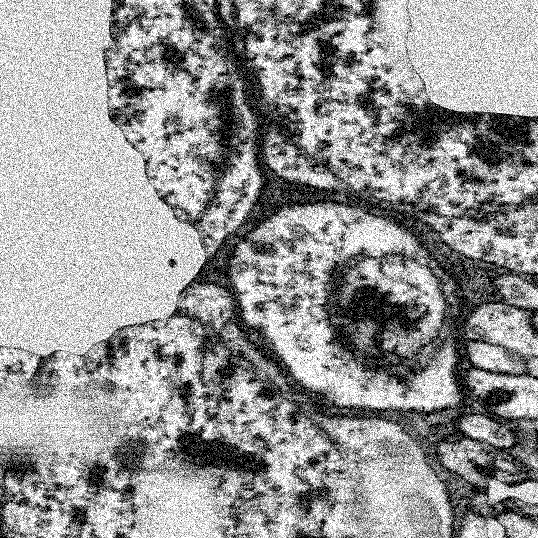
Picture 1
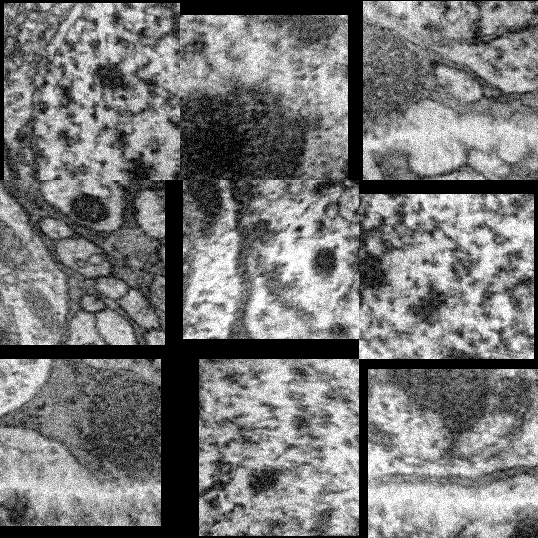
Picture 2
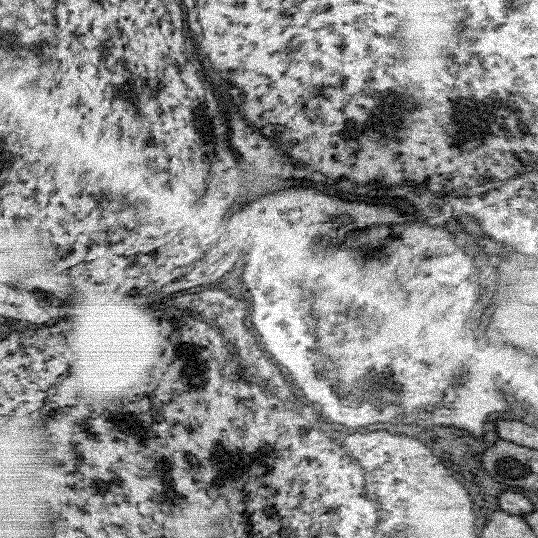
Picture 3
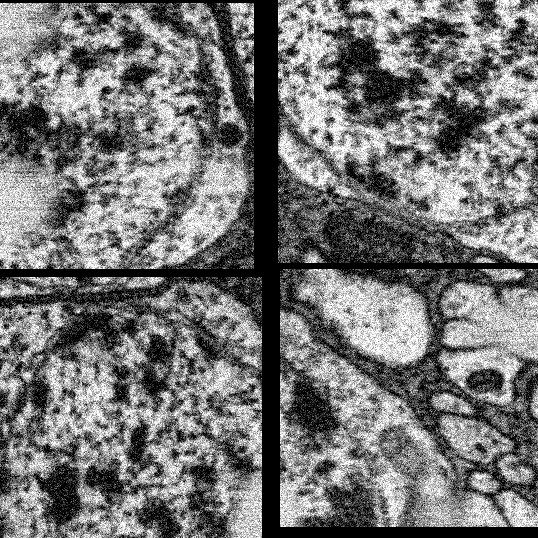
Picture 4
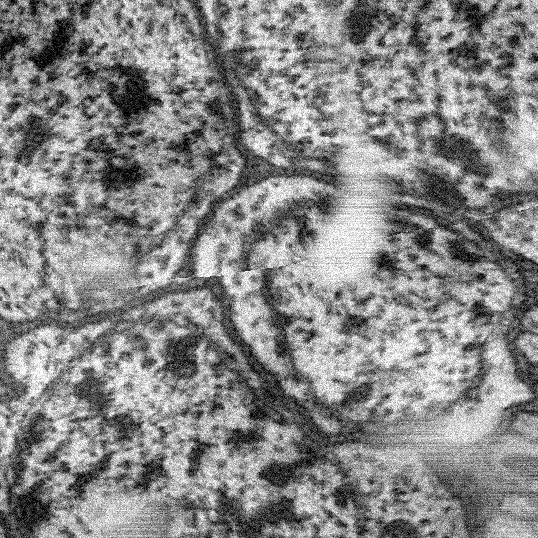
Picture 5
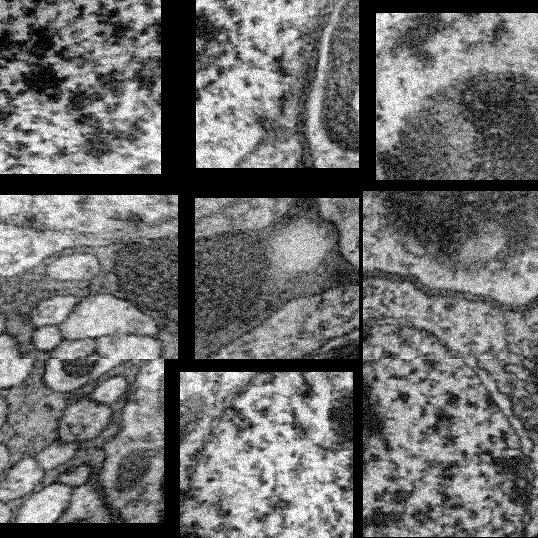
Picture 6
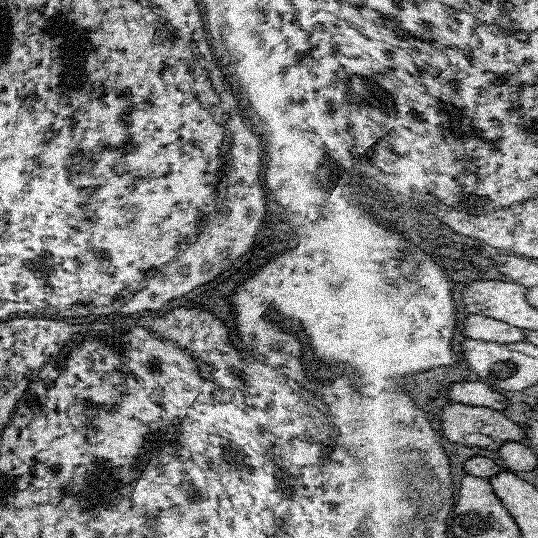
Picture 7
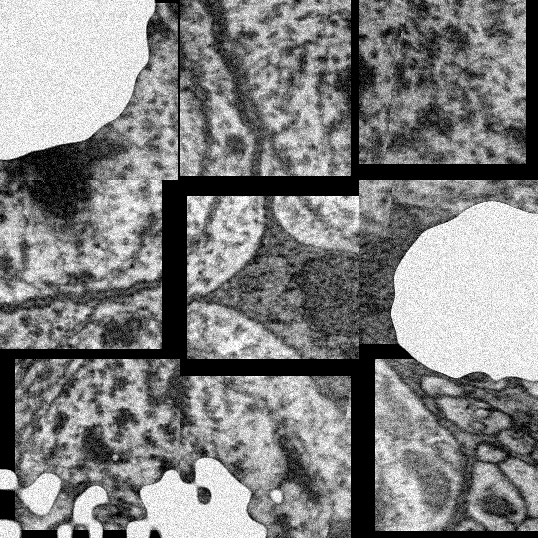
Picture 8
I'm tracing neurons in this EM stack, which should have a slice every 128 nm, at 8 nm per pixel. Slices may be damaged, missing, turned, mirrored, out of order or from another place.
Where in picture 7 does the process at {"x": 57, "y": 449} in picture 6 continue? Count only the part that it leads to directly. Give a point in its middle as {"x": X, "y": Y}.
{"x": 515, "y": 454}

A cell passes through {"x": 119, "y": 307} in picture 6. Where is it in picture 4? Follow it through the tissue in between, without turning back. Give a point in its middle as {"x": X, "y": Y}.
{"x": 475, "y": 302}

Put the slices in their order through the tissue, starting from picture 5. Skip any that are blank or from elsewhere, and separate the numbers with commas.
5, 3, 1, 7, 4, 8, 2, 6

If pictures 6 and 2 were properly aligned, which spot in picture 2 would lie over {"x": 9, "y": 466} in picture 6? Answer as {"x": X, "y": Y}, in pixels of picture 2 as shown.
{"x": 139, "y": 292}

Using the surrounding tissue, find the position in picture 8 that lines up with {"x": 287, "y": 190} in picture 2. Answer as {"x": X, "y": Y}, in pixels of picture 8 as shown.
{"x": 273, "y": 35}

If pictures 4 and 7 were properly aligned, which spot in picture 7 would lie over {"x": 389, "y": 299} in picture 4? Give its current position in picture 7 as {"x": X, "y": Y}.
{"x": 393, "y": 286}

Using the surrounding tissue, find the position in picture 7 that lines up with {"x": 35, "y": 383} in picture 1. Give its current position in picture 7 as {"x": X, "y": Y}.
{"x": 25, "y": 401}

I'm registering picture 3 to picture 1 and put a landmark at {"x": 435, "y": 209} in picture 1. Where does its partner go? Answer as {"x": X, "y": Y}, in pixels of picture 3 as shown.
{"x": 410, "y": 198}

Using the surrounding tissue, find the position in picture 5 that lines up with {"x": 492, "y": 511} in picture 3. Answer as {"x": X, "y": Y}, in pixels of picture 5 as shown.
{"x": 485, "y": 505}

